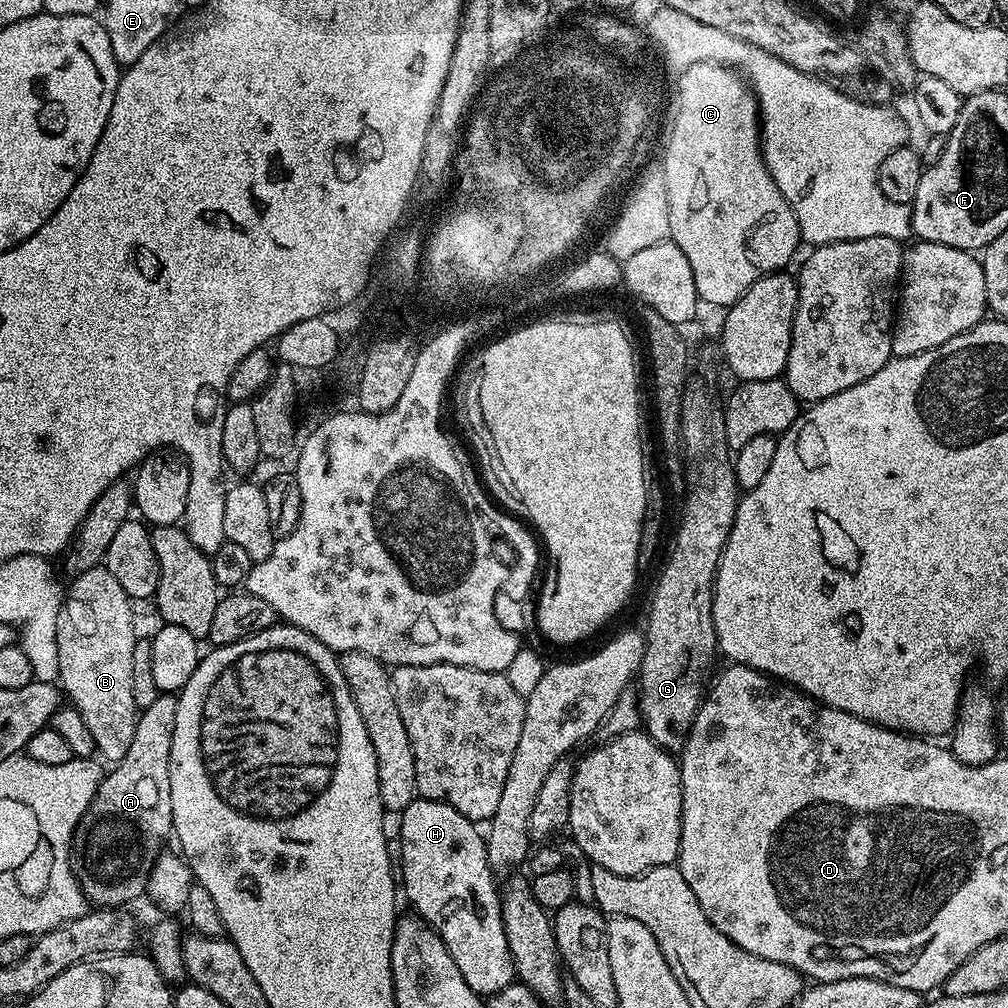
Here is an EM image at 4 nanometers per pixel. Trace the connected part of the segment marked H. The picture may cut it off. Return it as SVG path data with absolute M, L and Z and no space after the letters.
M423 798L412 800L410 806L406 806L404 811L399 813L398 820L400 820L398 872L402 877L403 895L405 892L409 902L412 903L411 911L436 929L446 950L450 950L458 970L462 970L466 986L480 993L481 997L493 996L507 984L513 983L517 979L517 974L510 946L506 942L506 930L502 926L498 880L488 861L488 845L481 829L479 832L476 829L479 827L462 814L458 814L454 806Z

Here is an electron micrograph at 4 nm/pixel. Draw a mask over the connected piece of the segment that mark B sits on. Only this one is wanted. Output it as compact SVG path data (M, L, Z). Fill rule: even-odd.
M102 564L77 573L73 580L67 587L64 603L56 619L58 682L67 699L69 696L69 703L78 710L89 727L97 753L102 754L110 764L117 764L130 750L139 716L133 692L133 652L138 639L132 610L134 604L119 581L115 580L114 574Z

